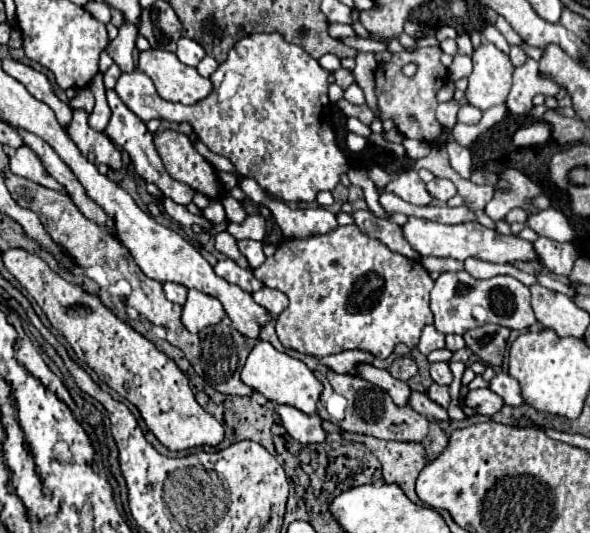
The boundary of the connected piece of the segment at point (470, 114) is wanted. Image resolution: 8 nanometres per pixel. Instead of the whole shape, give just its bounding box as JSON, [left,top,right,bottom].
[457,105,481,125]

